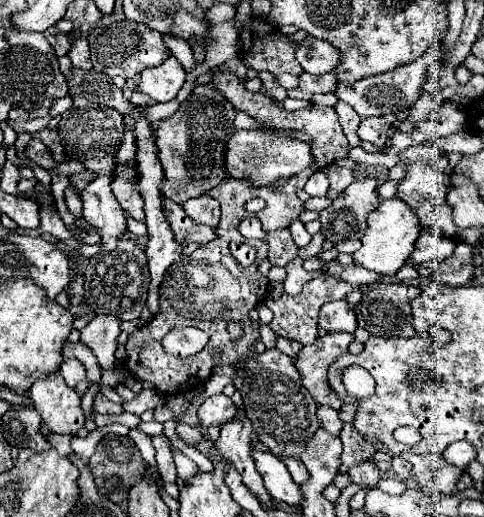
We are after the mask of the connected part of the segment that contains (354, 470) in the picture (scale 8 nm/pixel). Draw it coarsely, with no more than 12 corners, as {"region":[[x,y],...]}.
{"region":[[362,461],[348,469],[352,483],[376,487],[380,471],[374,461]]}

